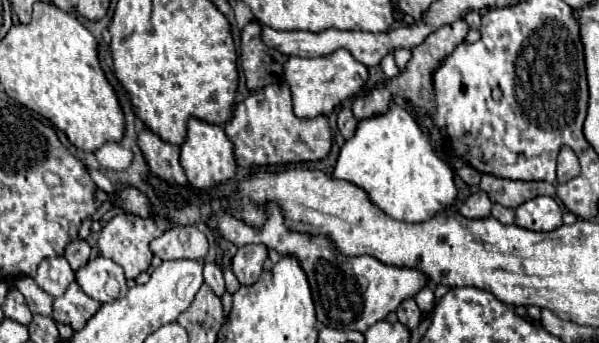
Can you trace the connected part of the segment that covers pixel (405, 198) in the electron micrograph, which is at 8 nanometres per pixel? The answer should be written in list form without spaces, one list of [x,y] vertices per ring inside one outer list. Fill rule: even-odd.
[[[392,105],[384,115],[358,123],[356,135],[340,149],[334,175],[364,189],[368,199],[386,215],[410,223],[428,221],[444,213],[458,195],[452,167],[436,155],[428,133],[418,125],[416,117],[398,105]]]

